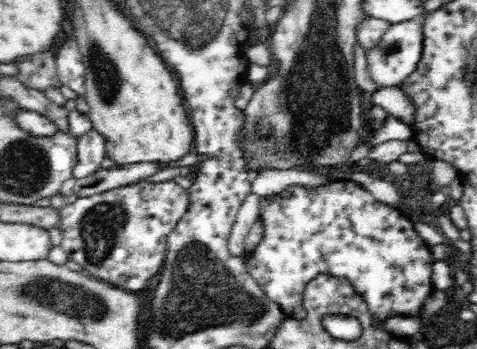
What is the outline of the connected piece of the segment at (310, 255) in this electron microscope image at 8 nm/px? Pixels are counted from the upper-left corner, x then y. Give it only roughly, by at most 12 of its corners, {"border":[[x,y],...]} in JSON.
{"border":[[351,179],[258,206],[244,262],[286,317],[319,274],[420,317],[438,256]]}

